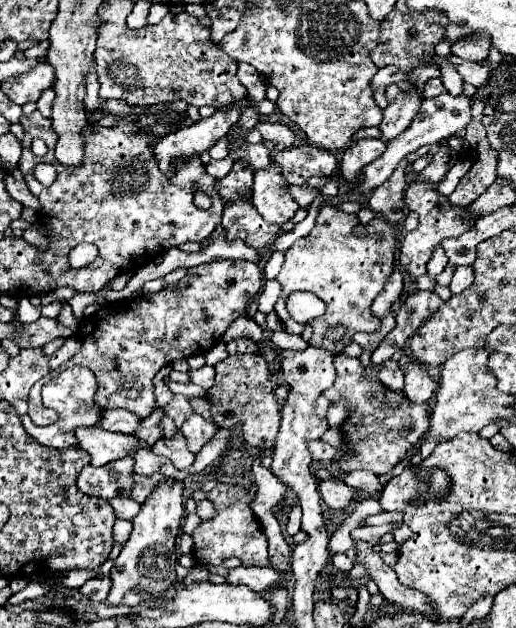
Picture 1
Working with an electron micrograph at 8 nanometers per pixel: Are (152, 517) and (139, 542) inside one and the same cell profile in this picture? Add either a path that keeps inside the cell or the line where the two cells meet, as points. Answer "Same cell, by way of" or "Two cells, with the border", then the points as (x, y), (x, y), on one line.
Same cell, by way of (148, 531)

